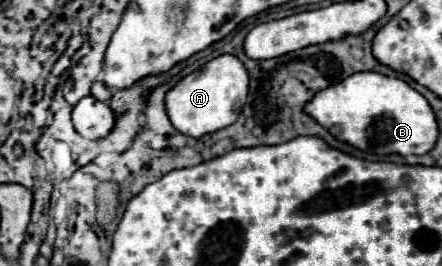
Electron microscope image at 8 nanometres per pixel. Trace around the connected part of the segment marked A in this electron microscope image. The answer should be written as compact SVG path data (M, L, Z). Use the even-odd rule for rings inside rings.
M221 54L199 70L181 78L167 94L165 94L165 108L171 124L185 136L201 138L203 134L217 132L233 124L245 106L249 88L249 74L239 58L231 54Z

